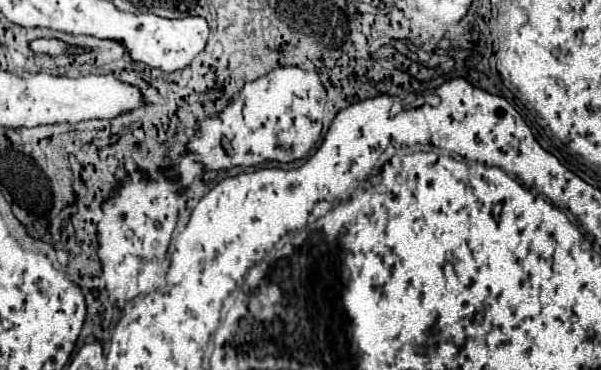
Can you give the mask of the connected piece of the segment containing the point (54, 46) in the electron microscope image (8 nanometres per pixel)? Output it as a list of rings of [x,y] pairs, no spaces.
[[[35,40],[35,42],[31,42],[31,50],[35,50],[35,52],[43,52],[43,54],[51,54],[51,56],[57,56],[57,54],[61,54],[61,52],[67,52],[67,50],[71,50],[67,44],[63,44],[63,42],[59,42],[59,40]]]

